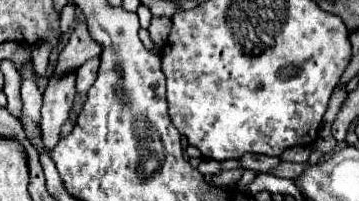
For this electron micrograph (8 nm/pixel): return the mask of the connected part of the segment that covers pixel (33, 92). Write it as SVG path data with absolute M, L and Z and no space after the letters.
M27 67L25 73L21 73L21 99L23 99L23 111L25 111L25 131L27 137L39 137L37 133L37 125L41 119L41 93L37 89L37 77L33 75L33 71Z

